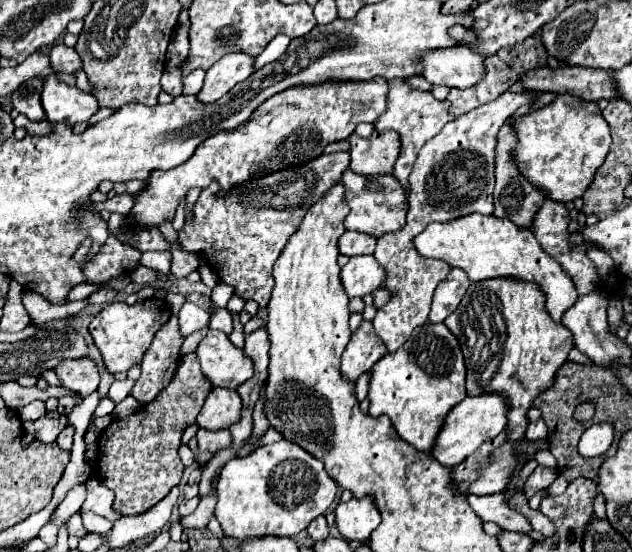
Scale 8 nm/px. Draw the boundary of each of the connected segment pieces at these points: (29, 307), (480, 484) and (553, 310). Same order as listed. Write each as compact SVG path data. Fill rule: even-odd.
M32 290L22 292L22 304L34 324L46 324L50 320L66 318L86 308L86 300L70 302L70 304L52 304L46 298L42 298L38 292L32 292Z
M508 442L492 452L490 466L480 474L472 488L468 488L468 492L478 496L504 492L504 488L508 488L508 476L512 476L512 468L516 468L516 456L512 456L512 452L516 450Z
M470 214L444 224L432 222L414 238L414 246L424 258L438 258L454 268L462 268L472 282L496 276L510 276L540 284L546 292L546 308L554 320L560 320L564 310L570 308L578 298L570 276L552 256L548 256L540 248L534 232L530 228L516 228L512 220L498 220L492 214Z

